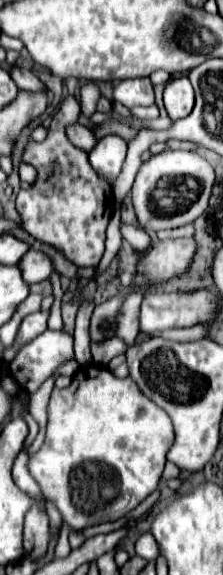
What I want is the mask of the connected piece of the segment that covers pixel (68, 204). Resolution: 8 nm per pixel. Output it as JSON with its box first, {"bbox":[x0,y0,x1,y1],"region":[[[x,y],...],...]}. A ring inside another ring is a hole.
{"bbox":[16,97,114,267],"region":[[[66,97],[56,111],[56,115],[52,117],[52,125],[48,129],[46,141],[44,143],[36,143],[36,141],[28,143],[28,147],[24,151],[24,163],[30,163],[30,165],[36,167],[38,179],[34,181],[34,185],[30,189],[26,189],[26,191],[22,189],[18,193],[16,209],[18,209],[18,213],[20,213],[22,221],[24,221],[24,229],[32,237],[54,245],[56,249],[60,249],[78,267],[96,267],[98,261],[104,255],[106,227],[108,227],[108,221],[112,217],[114,203],[112,203],[110,185],[104,179],[100,179],[96,175],[96,171],[90,167],[88,153],[84,153],[78,147],[74,147],[70,143],[70,139],[66,137],[66,133],[64,133],[64,129],[68,125],[78,121],[78,115],[80,115],[80,103],[74,97]]]}

